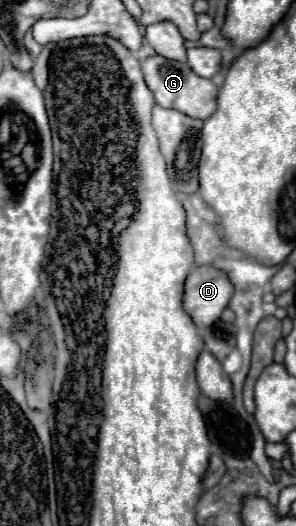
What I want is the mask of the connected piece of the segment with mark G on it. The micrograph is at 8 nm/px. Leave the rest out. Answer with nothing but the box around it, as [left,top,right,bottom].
[143,55,217,119]

